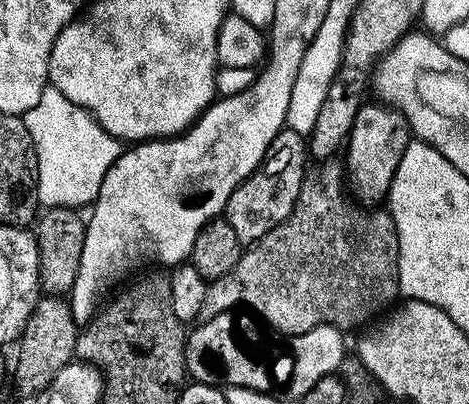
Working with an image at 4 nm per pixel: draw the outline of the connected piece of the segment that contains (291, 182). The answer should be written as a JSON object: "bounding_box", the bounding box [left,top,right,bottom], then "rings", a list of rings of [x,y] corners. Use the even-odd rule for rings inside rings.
{"bounding_box":[224,129,308,245],"rings":[[[283,129],[271,141],[262,160],[254,172],[228,197],[224,218],[232,227],[236,237],[243,245],[255,243],[264,233],[272,233],[292,213],[302,188],[302,182],[308,174],[308,143],[300,133]]]}

